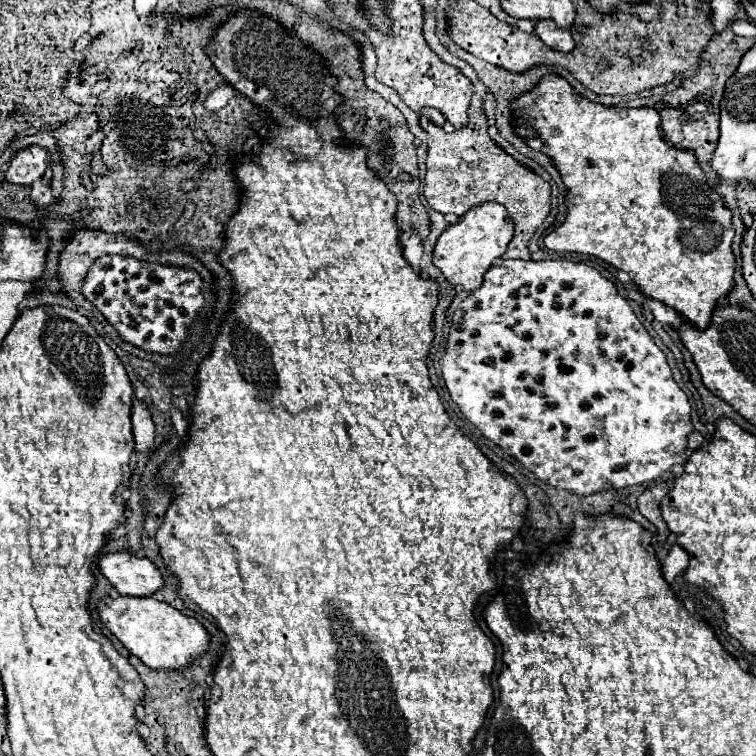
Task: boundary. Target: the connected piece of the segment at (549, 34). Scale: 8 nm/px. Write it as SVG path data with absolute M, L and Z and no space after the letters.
M540 20L536 24L536 34L542 38L542 42L552 48L552 50L560 50L560 52L570 52L574 48L574 38L570 30L562 30L558 28L552 20Z

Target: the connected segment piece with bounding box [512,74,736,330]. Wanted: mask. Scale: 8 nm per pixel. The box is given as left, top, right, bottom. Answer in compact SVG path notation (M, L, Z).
M548 74L544 76L538 86L526 94L522 94L518 100L514 100L512 104L512 124L516 128L516 132L522 138L530 138L530 136L540 136L546 140L546 154L552 158L552 162L556 164L556 168L560 170L562 182L568 188L568 196L566 196L566 204L568 204L568 216L566 222L562 226L558 226L554 232L550 232L544 238L546 248L554 250L554 252L576 252L576 254L588 254L588 256L596 256L608 264L612 264L618 270L624 270L630 274L630 278L640 286L642 294L654 300L660 300L664 306L676 310L684 320L688 320L694 328L704 330L710 326L712 322L712 314L718 306L718 302L722 298L726 298L732 290L734 290L734 268L736 268L736 258L732 254L732 240L734 240L734 226L732 226L732 210L724 206L722 196L718 192L714 192L706 180L704 180L704 172L700 170L696 158L692 152L688 150L676 150L670 148L660 132L660 116L654 112L654 108L608 108L602 104L594 104L588 98L584 98L582 94L578 94L566 78L556 76L556 74Z

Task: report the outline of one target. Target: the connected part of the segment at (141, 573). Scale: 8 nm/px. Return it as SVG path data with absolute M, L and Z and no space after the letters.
M132 552L102 554L98 568L112 586L126 596L154 596L164 588L162 572L152 560L138 558Z

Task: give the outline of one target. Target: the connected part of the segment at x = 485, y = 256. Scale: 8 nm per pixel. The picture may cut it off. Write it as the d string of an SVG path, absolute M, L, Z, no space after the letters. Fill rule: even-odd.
M484 202L474 206L470 212L466 212L462 218L458 218L456 224L448 226L442 236L436 242L432 264L440 268L448 284L452 284L458 290L474 292L482 286L482 278L486 270L502 258L506 252L508 242L514 236L514 224L512 218L508 216L506 208L496 202Z

